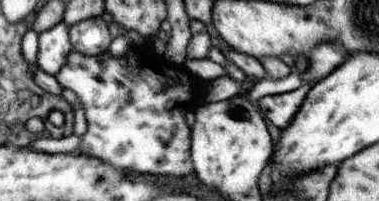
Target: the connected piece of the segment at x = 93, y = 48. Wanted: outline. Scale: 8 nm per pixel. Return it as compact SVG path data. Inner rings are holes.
M102 16L79 21L69 26L70 39L74 49L87 56L98 55L108 50L113 40L108 24Z

